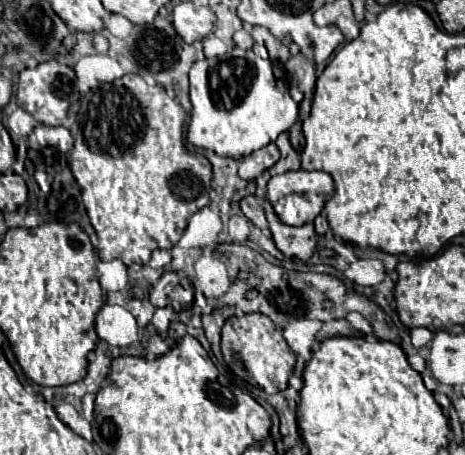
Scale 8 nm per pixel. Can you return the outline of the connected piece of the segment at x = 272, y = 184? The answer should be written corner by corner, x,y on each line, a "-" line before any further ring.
294,170
272,176
268,182
268,200
274,206
278,218
288,226
304,226
314,222
314,218
322,212
326,200
334,196
334,180
326,172
306,172

